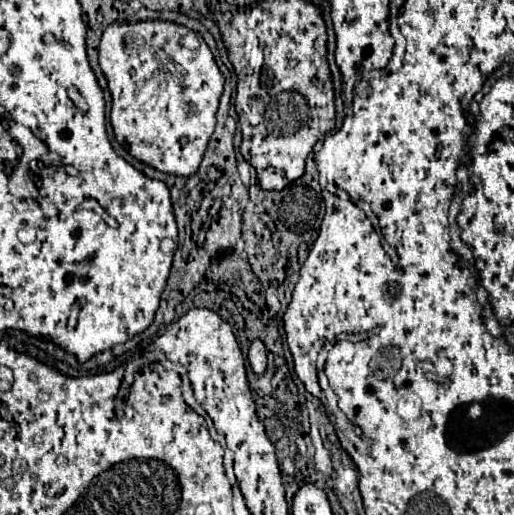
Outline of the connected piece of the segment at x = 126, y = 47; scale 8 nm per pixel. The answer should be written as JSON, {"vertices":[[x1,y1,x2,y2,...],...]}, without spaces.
{"vertices":[[165,20,113,22,105,28,99,46,99,64,113,96,111,124,119,144,123,144,133,158,173,176,191,176,197,172,215,128,215,112,225,84,207,44,201,44,197,50,189,50,181,44,187,32,187,26]]}

